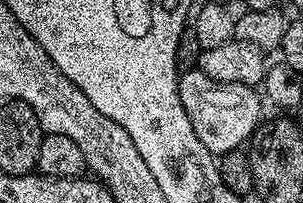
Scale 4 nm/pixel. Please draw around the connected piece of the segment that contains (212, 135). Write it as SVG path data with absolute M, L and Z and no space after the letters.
M196 68L180 73L179 95L189 116L189 124L193 124L193 132L197 132L197 140L201 140L207 151L216 156L240 149L261 121L260 95L254 86L225 84L221 80L213 80L213 76L205 76L205 72Z

